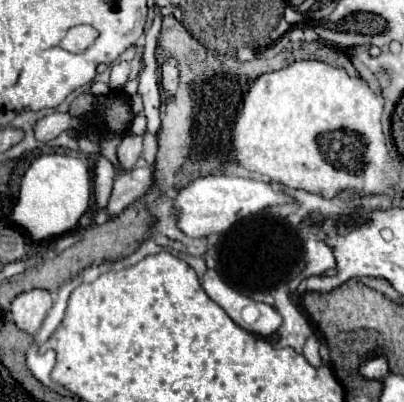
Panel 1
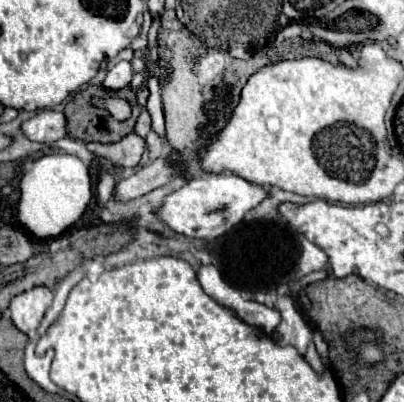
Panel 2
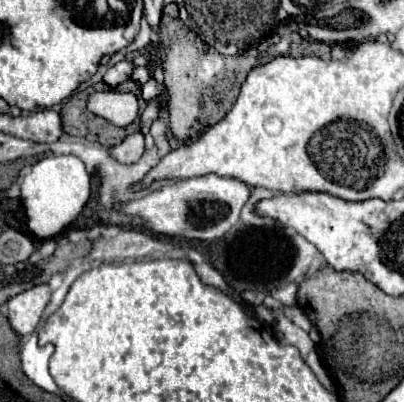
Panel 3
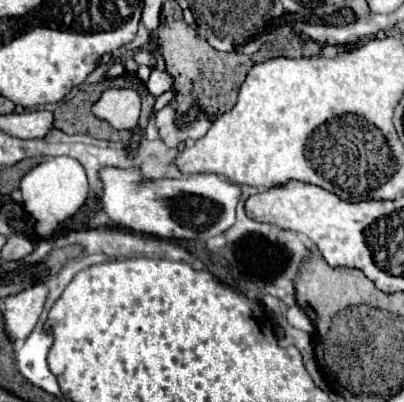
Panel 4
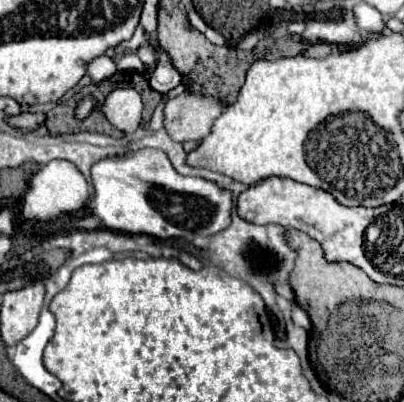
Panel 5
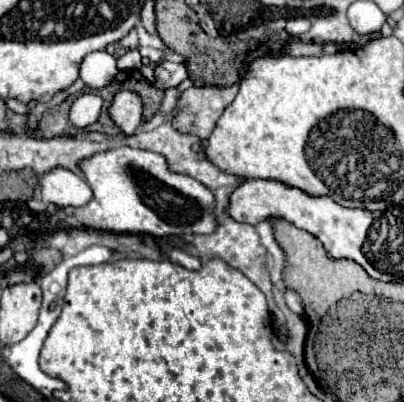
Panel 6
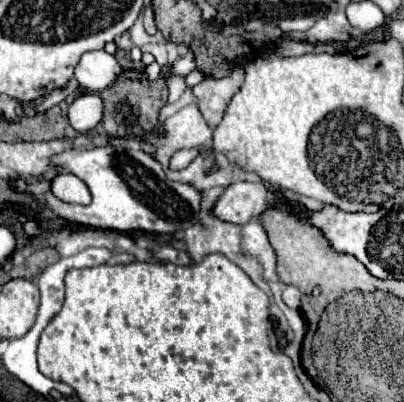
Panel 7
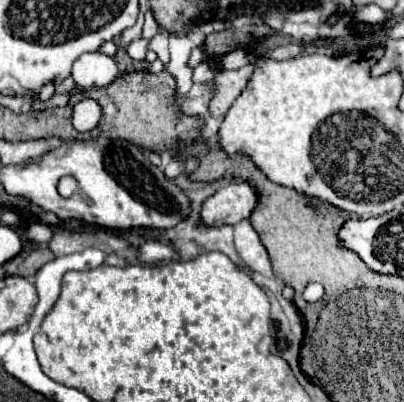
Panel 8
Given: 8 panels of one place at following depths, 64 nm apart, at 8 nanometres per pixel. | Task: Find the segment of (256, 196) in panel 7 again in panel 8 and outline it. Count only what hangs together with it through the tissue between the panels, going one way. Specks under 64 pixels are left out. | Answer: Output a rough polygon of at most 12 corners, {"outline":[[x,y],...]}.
{"outline":[[246,182],[218,188],[202,202],[204,226],[246,220],[256,190]]}

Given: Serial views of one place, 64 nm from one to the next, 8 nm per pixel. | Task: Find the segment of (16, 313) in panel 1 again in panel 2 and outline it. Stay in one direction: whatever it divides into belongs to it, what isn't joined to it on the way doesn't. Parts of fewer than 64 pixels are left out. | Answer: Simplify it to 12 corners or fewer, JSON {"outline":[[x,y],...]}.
{"outline":[[48,286],[10,300],[14,326],[24,334],[38,328],[50,304]]}

